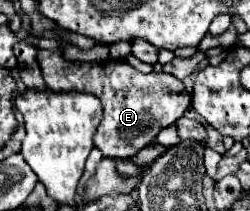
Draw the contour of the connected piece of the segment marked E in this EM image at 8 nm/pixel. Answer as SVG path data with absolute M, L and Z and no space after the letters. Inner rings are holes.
M42 50L38 62L44 82L52 92L88 92L102 102L104 118L94 136L94 146L108 158L134 156L146 144L154 142L156 134L174 124L190 106L190 94L178 78L172 78L172 74L166 72L142 74L126 60L70 62L58 52Z

